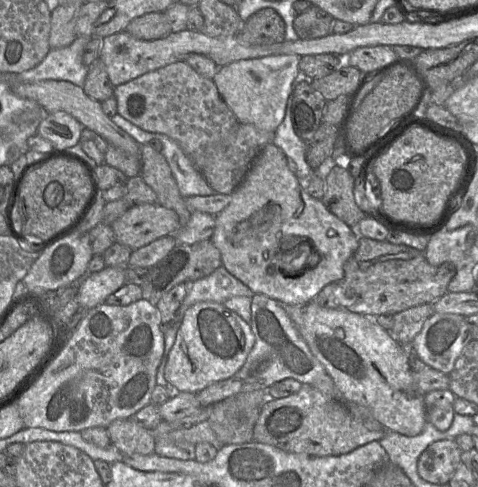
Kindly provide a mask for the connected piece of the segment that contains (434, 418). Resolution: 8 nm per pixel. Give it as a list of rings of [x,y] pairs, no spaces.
[[[450,389],[433,390],[424,395],[427,422],[438,430],[450,428],[454,418],[453,403],[456,398]]]

